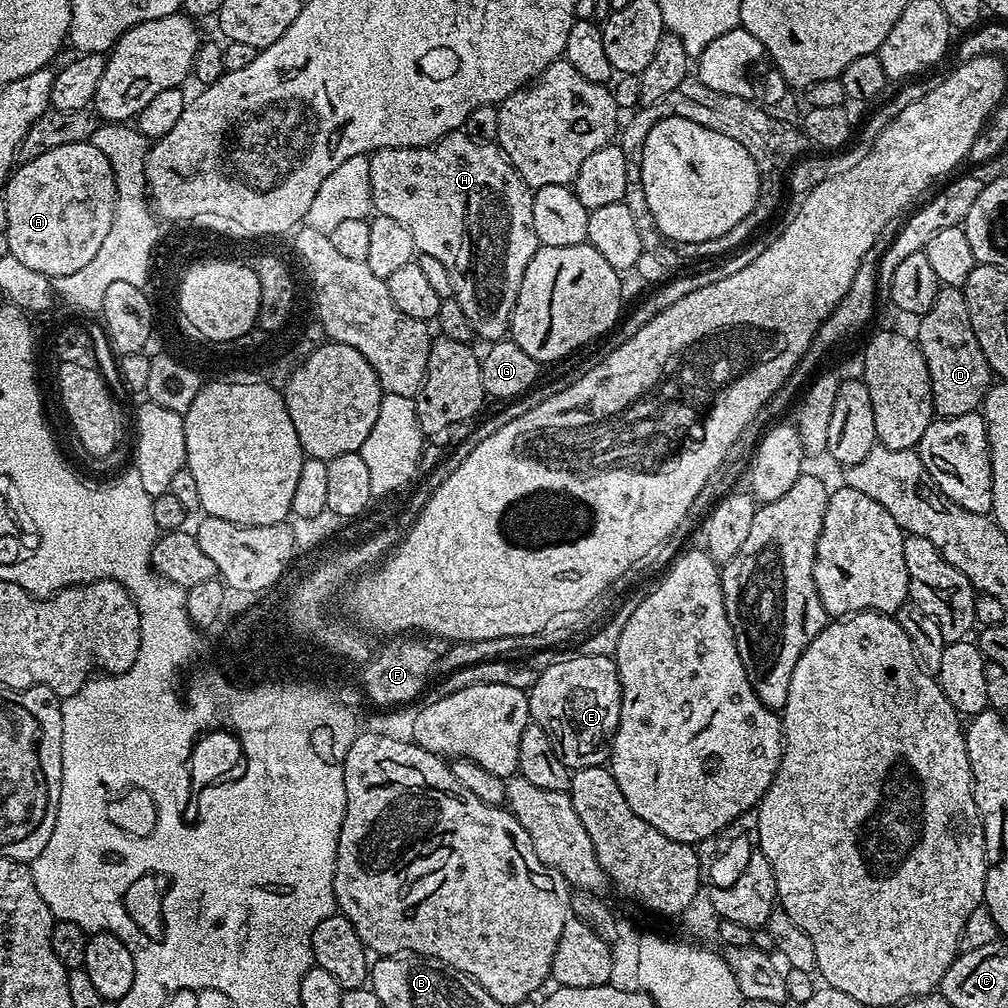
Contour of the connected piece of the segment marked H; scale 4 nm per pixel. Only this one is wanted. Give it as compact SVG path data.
M457 130L449 132L447 136L443 136L442 139L437 140L435 144L427 144L424 148L379 148L378 151L371 153L370 156L370 190L372 191L373 209L375 209L379 215L385 216L386 218L394 218L394 222L398 222L401 226L406 226L406 230L410 230L410 238L414 238L414 246L416 247L417 253L424 253L433 258L438 258L439 262L442 262L442 265L445 266L446 270L449 272L450 280L453 282L453 297L458 302L458 306L462 306L466 318L470 318L470 326L472 327L473 333L475 333L479 339L481 336L481 338L484 339L484 342L495 342L497 340L505 339L505 337L509 335L512 327L512 311L516 305L518 290L522 286L522 278L526 274L526 266L530 266L530 258L534 258L536 249L541 247L541 245L534 234L534 214L532 213L533 189L529 188L528 184L518 174L518 170L514 170L514 166L506 159L504 153L500 151L500 145L495 142L476 140L474 137L469 136L467 132Z

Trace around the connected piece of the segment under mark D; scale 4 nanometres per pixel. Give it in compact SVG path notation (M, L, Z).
M941 287L934 298L934 306L919 317L920 324L914 331L914 339L920 345L922 358L926 358L926 370L930 370L932 383L932 407L940 418L970 414L984 403L984 396L994 383L994 373L978 346L974 326L970 326L970 310L966 310L966 298L958 288Z

